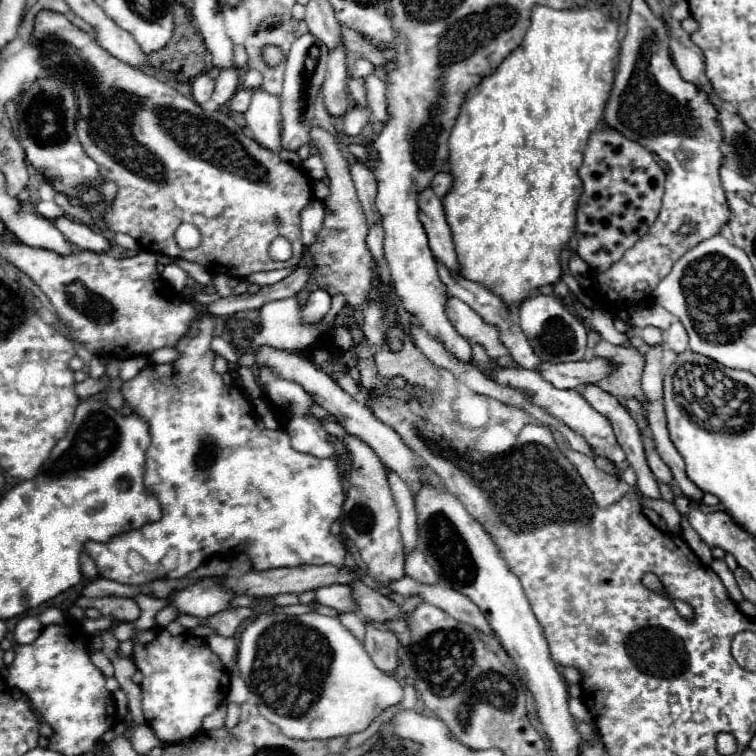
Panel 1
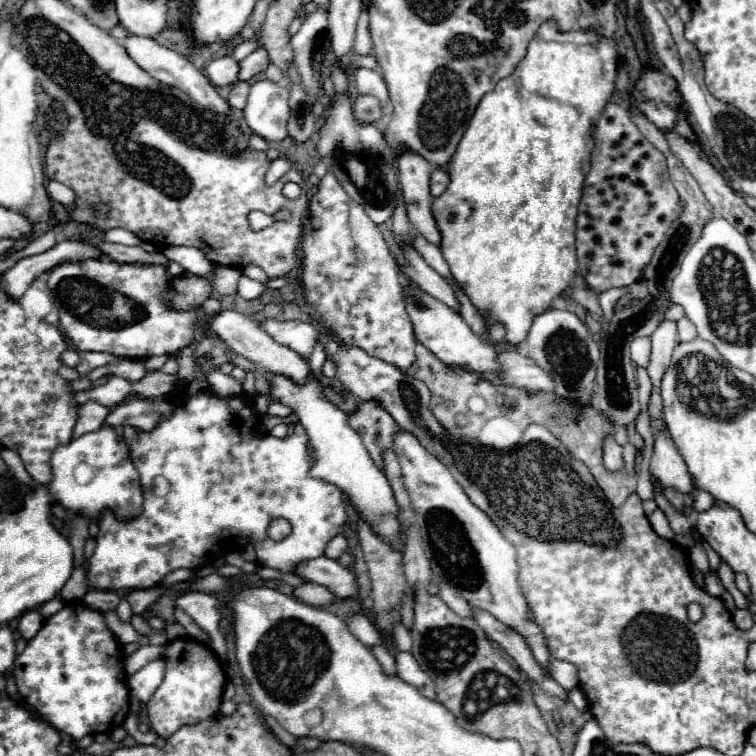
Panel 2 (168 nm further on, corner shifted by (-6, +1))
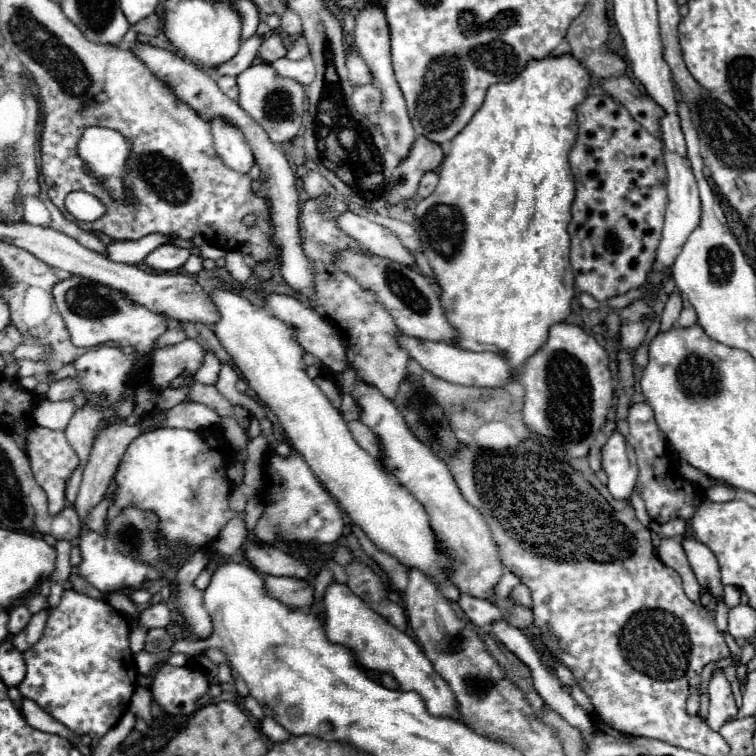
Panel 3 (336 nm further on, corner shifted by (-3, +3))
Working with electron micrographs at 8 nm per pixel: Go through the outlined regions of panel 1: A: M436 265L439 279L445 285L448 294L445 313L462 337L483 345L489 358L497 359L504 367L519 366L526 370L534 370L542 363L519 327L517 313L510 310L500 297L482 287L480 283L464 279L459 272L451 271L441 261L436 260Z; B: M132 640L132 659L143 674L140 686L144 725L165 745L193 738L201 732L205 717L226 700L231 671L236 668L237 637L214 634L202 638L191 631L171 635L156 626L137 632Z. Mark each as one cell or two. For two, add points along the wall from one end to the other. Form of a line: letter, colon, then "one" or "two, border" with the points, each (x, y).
A: two, border (448, 296), (460, 298), (485, 323), (492, 325), (496, 329), (500, 342), (516, 365)
B: two, border (203, 638), (207, 641), (210, 649), (230, 671)

